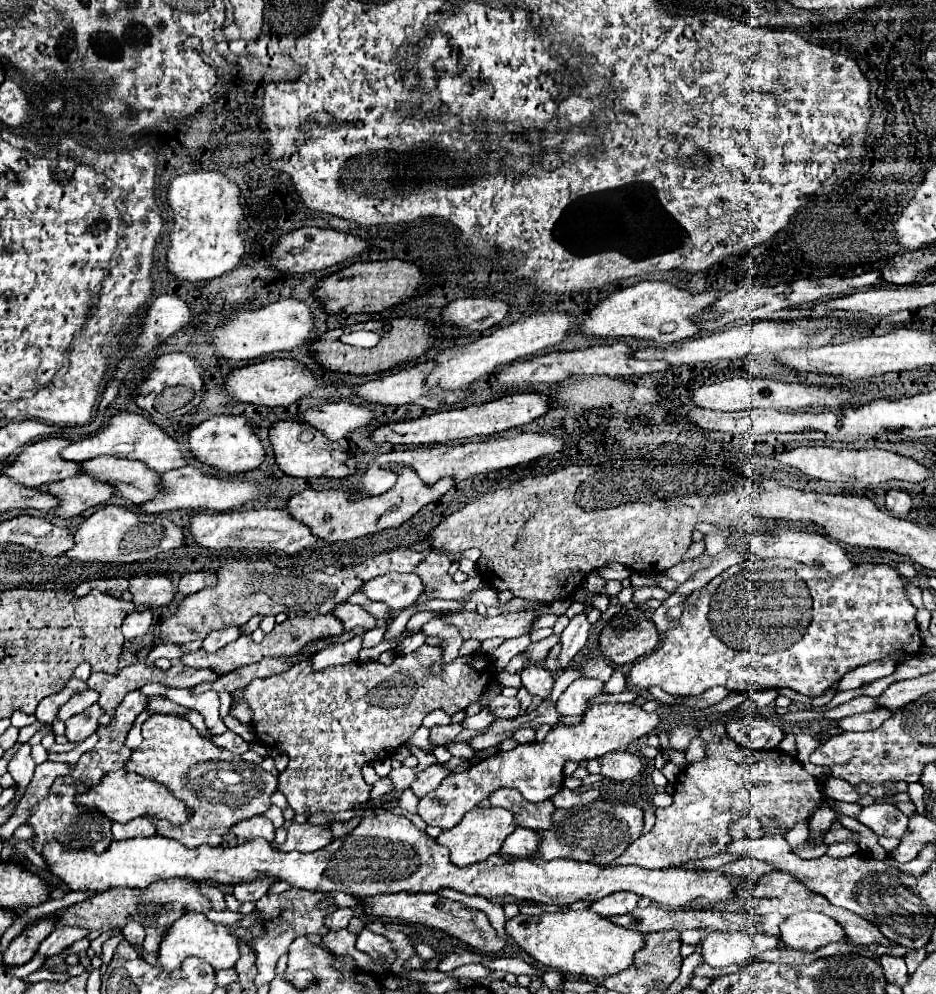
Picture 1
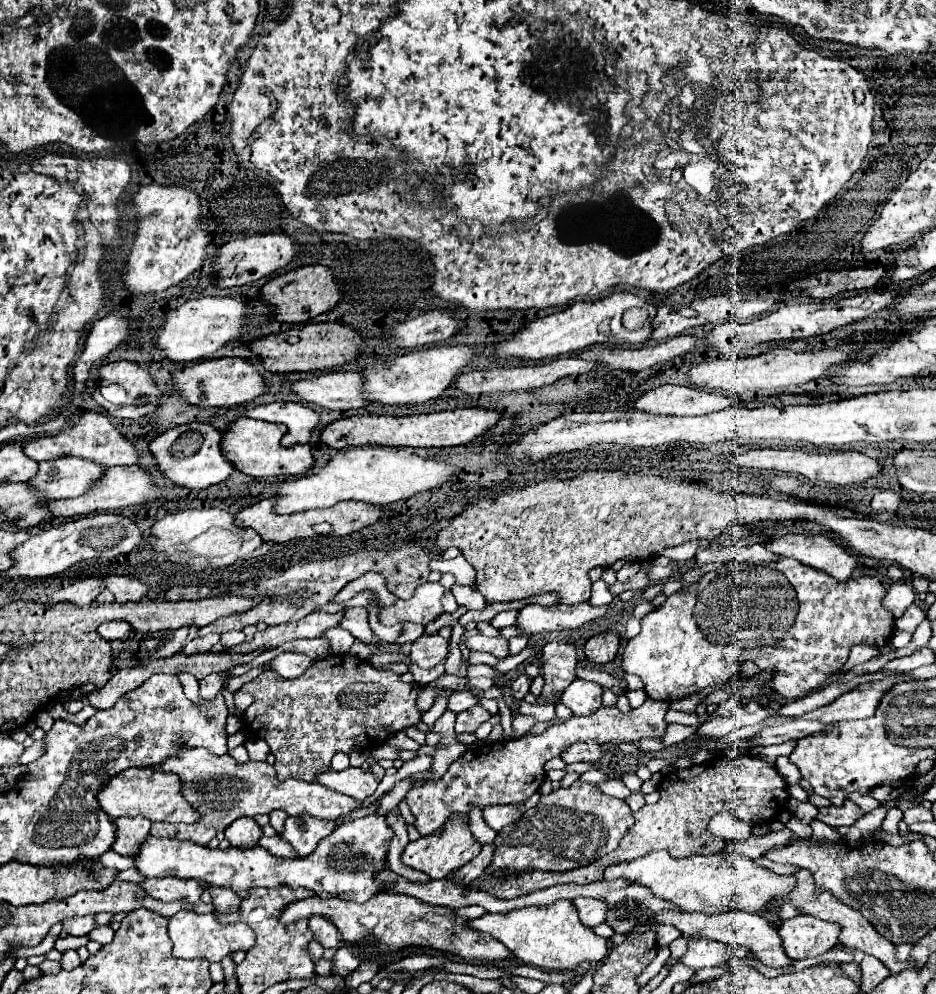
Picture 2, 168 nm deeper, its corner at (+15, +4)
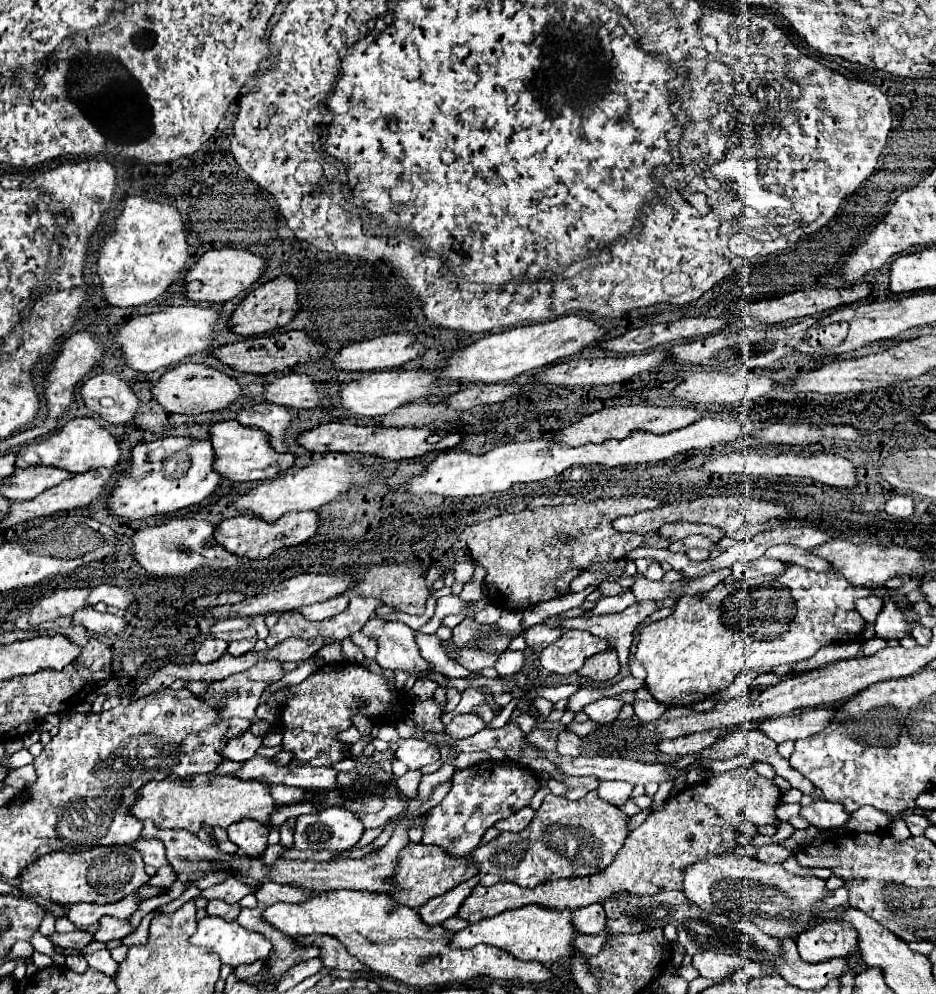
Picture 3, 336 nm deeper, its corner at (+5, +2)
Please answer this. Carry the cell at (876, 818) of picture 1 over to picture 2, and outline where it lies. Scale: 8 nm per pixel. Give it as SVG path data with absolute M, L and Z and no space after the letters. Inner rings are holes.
M846 800L842 806L828 806L828 808L818 808L818 820L828 824L828 826L852 826L858 818L862 818L866 812L856 806L854 802Z

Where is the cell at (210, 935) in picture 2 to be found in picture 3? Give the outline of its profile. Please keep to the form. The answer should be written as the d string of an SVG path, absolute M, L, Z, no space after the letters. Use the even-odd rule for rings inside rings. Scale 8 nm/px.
M214 916L198 920L198 932L190 938L190 944L210 946L220 954L224 964L234 968L240 964L254 964L272 954L272 942L260 932L246 930L236 920L226 922Z

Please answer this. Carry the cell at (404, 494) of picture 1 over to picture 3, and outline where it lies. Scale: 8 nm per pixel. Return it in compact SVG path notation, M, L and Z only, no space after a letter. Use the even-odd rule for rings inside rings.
M290 512L288 516L282 516L276 522L264 522L260 518L256 520L254 516L240 514L234 518L222 520L216 526L214 536L210 538L210 546L220 544L228 552L246 556L246 558L268 558L272 552L276 552L284 546L302 544L304 540L312 538L316 532L318 532L318 514L316 512Z

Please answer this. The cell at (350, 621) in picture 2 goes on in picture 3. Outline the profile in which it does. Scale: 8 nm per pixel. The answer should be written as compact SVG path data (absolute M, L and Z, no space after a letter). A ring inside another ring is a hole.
M370 618L362 628L364 634L370 634L378 640L376 662L386 670L400 670L414 678L424 678L432 668L420 656L416 644L416 632L402 622L384 622Z

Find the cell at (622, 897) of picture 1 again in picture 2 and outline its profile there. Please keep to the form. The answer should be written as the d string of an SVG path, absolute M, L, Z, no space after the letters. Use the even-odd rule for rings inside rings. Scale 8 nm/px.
M576 898L572 902L578 908L578 916L580 916L582 924L594 928L594 926L598 926L598 924L604 922L606 912L608 912L608 904L596 900L596 898Z

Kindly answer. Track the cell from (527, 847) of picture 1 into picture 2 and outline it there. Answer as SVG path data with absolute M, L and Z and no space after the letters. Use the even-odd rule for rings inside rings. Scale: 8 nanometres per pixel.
M490 842L490 844L484 844L484 848L482 848L482 852L472 860L472 862L468 862L466 866L462 866L460 870L458 870L458 874L456 874L456 878L454 878L454 882L456 884L470 884L470 882L474 882L478 876L482 876L484 874L484 870L490 866L490 862L492 862L492 854L494 854L494 842Z

